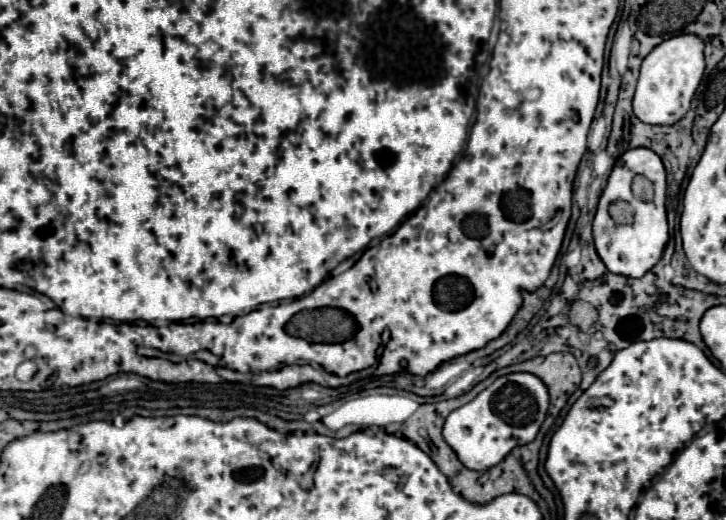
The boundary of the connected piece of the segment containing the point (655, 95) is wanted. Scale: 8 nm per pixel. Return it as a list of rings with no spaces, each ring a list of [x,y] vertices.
[[[679,34],[663,40],[647,58],[643,58],[637,90],[633,96],[633,112],[645,124],[677,124],[689,110],[695,90],[705,72],[703,40],[695,34]]]

